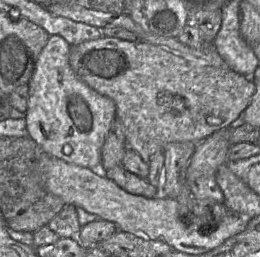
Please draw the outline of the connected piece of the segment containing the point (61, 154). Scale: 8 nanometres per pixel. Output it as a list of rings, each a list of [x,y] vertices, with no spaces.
[[[51,35],[40,52],[28,82],[26,110],[28,136],[49,156],[66,163],[98,170],[101,149],[115,116],[115,103],[81,81],[69,64],[71,45],[59,35]]]

